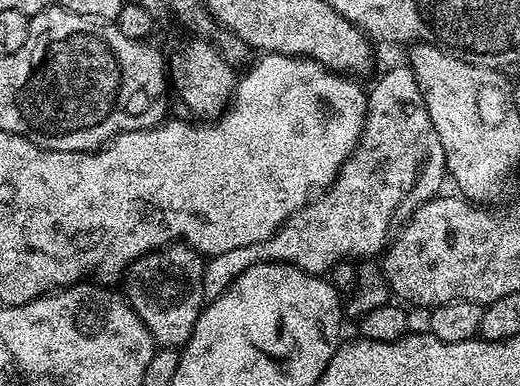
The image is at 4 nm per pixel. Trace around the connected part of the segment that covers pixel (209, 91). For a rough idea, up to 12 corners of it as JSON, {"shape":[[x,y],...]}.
{"shape":[[195,36],[168,53],[173,90],[200,121],[234,97],[237,74]]}

